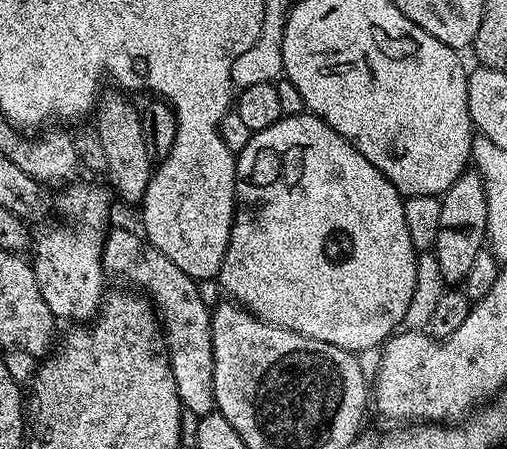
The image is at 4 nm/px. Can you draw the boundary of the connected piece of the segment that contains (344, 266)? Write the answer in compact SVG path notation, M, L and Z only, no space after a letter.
M311 114L283 115L278 122L274 122L274 126L266 126L266 130L254 132L236 156L236 214L232 217L230 242L222 258L218 283L233 296L229 297L239 307L252 312L267 324L297 332L318 342L326 342L330 346L338 346L353 354L380 348L403 325L410 298L414 298L414 282L418 278L418 253L410 242L410 230L406 230L404 202L405 197L401 196L398 189L373 164L366 162L366 158L362 158L362 154L358 154L358 150L354 150L346 138L326 126L326 122Z

